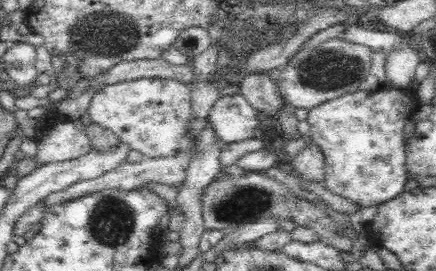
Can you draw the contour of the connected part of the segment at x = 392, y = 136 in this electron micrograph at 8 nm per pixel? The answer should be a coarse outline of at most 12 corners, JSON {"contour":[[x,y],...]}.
{"contour":[[385,86],[310,108],[326,187],[361,207],[409,181],[416,101]]}

